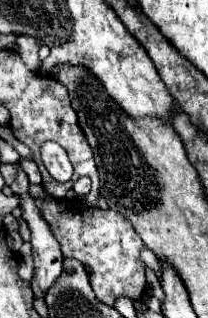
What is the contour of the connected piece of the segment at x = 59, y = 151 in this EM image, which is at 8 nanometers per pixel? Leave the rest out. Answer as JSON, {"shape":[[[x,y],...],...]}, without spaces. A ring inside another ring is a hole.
{"shape":[[[42,143],[40,155],[42,155],[44,167],[48,169],[48,173],[50,173],[56,181],[60,181],[60,183],[70,181],[74,169],[72,169],[72,163],[70,163],[64,147],[60,147],[58,143]]]}

